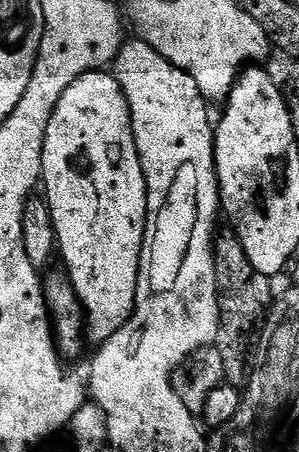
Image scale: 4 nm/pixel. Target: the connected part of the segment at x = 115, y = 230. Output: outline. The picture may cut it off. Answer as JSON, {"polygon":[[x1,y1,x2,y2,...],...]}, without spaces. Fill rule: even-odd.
{"polygon":[[103,70,82,74,69,89,59,98,58,104,54,107,53,117,49,120,46,129,45,144,42,150,42,190,43,195,50,206,50,214,54,222,56,231,56,242,58,245,58,256,66,269,68,278,72,281,72,286,80,299,86,317,86,336,89,341,93,340,93,345,105,344,134,314,136,309,136,295,138,294,138,274,140,273,140,255,144,249,144,238,146,236,146,226,148,225,148,191,146,190,146,178,142,170,142,162,138,154,138,146,134,142,134,130,132,129,132,119,130,118,130,106,126,102,126,94,122,86,116,81,115,75,111,71]]}

